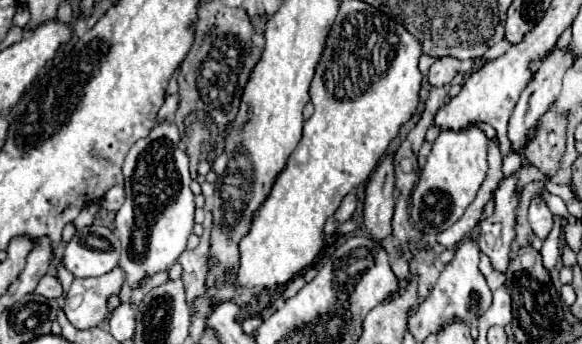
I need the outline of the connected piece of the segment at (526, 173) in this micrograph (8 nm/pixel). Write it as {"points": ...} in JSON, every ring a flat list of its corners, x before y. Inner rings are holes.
{"points":[[525,162,523,168,521,168,517,174,519,174,519,182,523,182,523,186,529,184,529,182,545,179,545,175,541,174,541,172,539,172,533,164,529,164,529,162]]}

